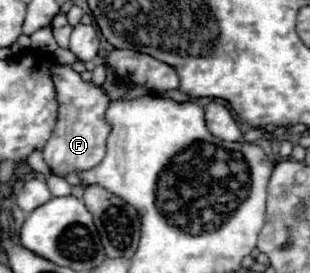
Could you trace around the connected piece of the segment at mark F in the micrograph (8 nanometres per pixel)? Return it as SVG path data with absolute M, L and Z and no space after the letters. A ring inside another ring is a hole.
M56 64L50 74L56 86L58 116L52 136L44 146L44 160L58 174L88 170L104 158L104 142L110 132L110 124L104 120L104 112L110 104L110 98L102 92L100 86L84 82L80 74L66 64Z

